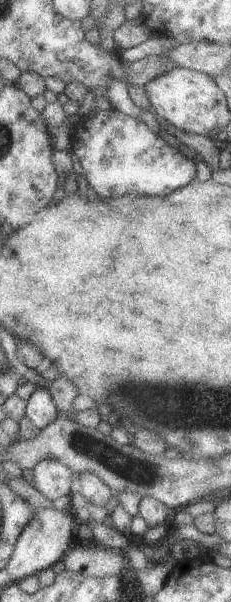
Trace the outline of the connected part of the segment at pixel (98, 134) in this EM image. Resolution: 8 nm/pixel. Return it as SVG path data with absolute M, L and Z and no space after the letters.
M114 108L98 111L92 120L76 126L73 151L79 157L84 175L94 192L104 198L122 194L166 196L195 179L195 160L185 158L162 138L154 136L142 121Z

